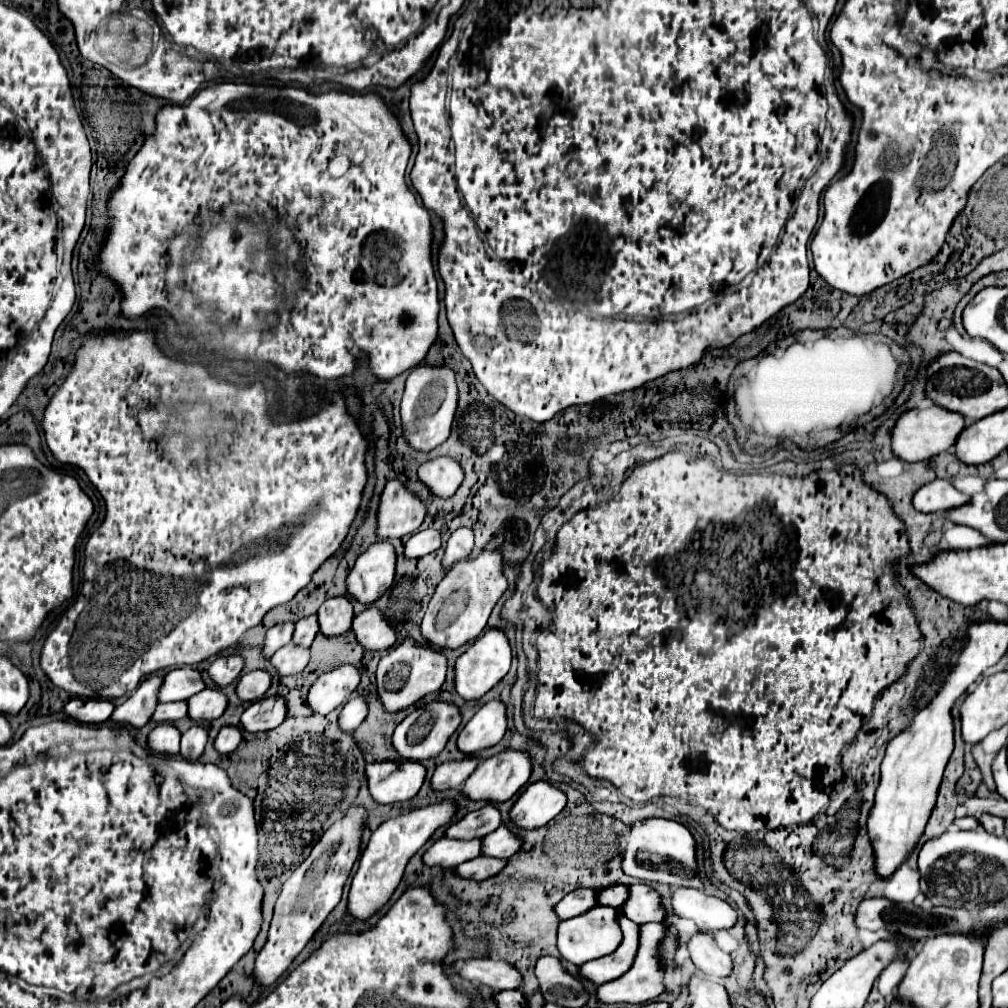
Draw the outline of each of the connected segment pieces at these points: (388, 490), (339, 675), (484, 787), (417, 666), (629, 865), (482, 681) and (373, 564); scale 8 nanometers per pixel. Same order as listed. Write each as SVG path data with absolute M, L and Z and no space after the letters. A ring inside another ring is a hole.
M389 481L379 497L375 535L381 539L399 539L415 533L425 513L425 505L407 487L399 481Z
M341 665L329 673L323 673L309 689L305 707L313 713L327 715L335 707L343 705L359 685L359 671L353 665Z
M503 751L483 761L461 785L461 793L471 801L505 803L529 779L531 761L527 753Z
M405 639L393 653L385 653L377 667L377 695L387 713L399 713L407 707L413 707L425 695L439 691L447 673L445 655L433 651L427 645L419 645L411 639Z
M657 817L641 819L639 823L629 825L625 845L627 853L623 853L623 867L627 869L627 873L633 873L645 881L659 881L679 887L701 887L695 861L695 839L685 825Z
M491 629L487 633L483 633L481 637L477 637L473 641L473 645L457 659L455 663L455 691L465 699L481 699L487 691L491 691L509 671L511 667L511 647L507 637L497 631Z
M389 541L373 543L347 575L347 593L363 605L377 601L395 579L395 549Z

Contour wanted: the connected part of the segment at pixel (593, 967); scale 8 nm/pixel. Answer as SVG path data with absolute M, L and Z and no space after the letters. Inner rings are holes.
M619 911L619 927L623 931L623 943L619 943L619 947L617 947L617 951L613 951L613 955L579 965L581 979L601 985L601 983L621 977L631 967L635 951L637 951L639 927L635 923L631 923L631 919L627 919L621 911Z

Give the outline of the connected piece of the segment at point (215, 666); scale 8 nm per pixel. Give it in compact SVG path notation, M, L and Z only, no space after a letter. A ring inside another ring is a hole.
M239 655L217 657L209 667L209 677L215 681L217 687L227 687L237 679L241 667L243 667L243 659Z

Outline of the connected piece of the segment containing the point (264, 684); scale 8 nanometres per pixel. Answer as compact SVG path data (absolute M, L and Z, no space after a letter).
M251 671L239 679L235 693L241 701L257 701L267 691L269 685L271 675L267 671Z

